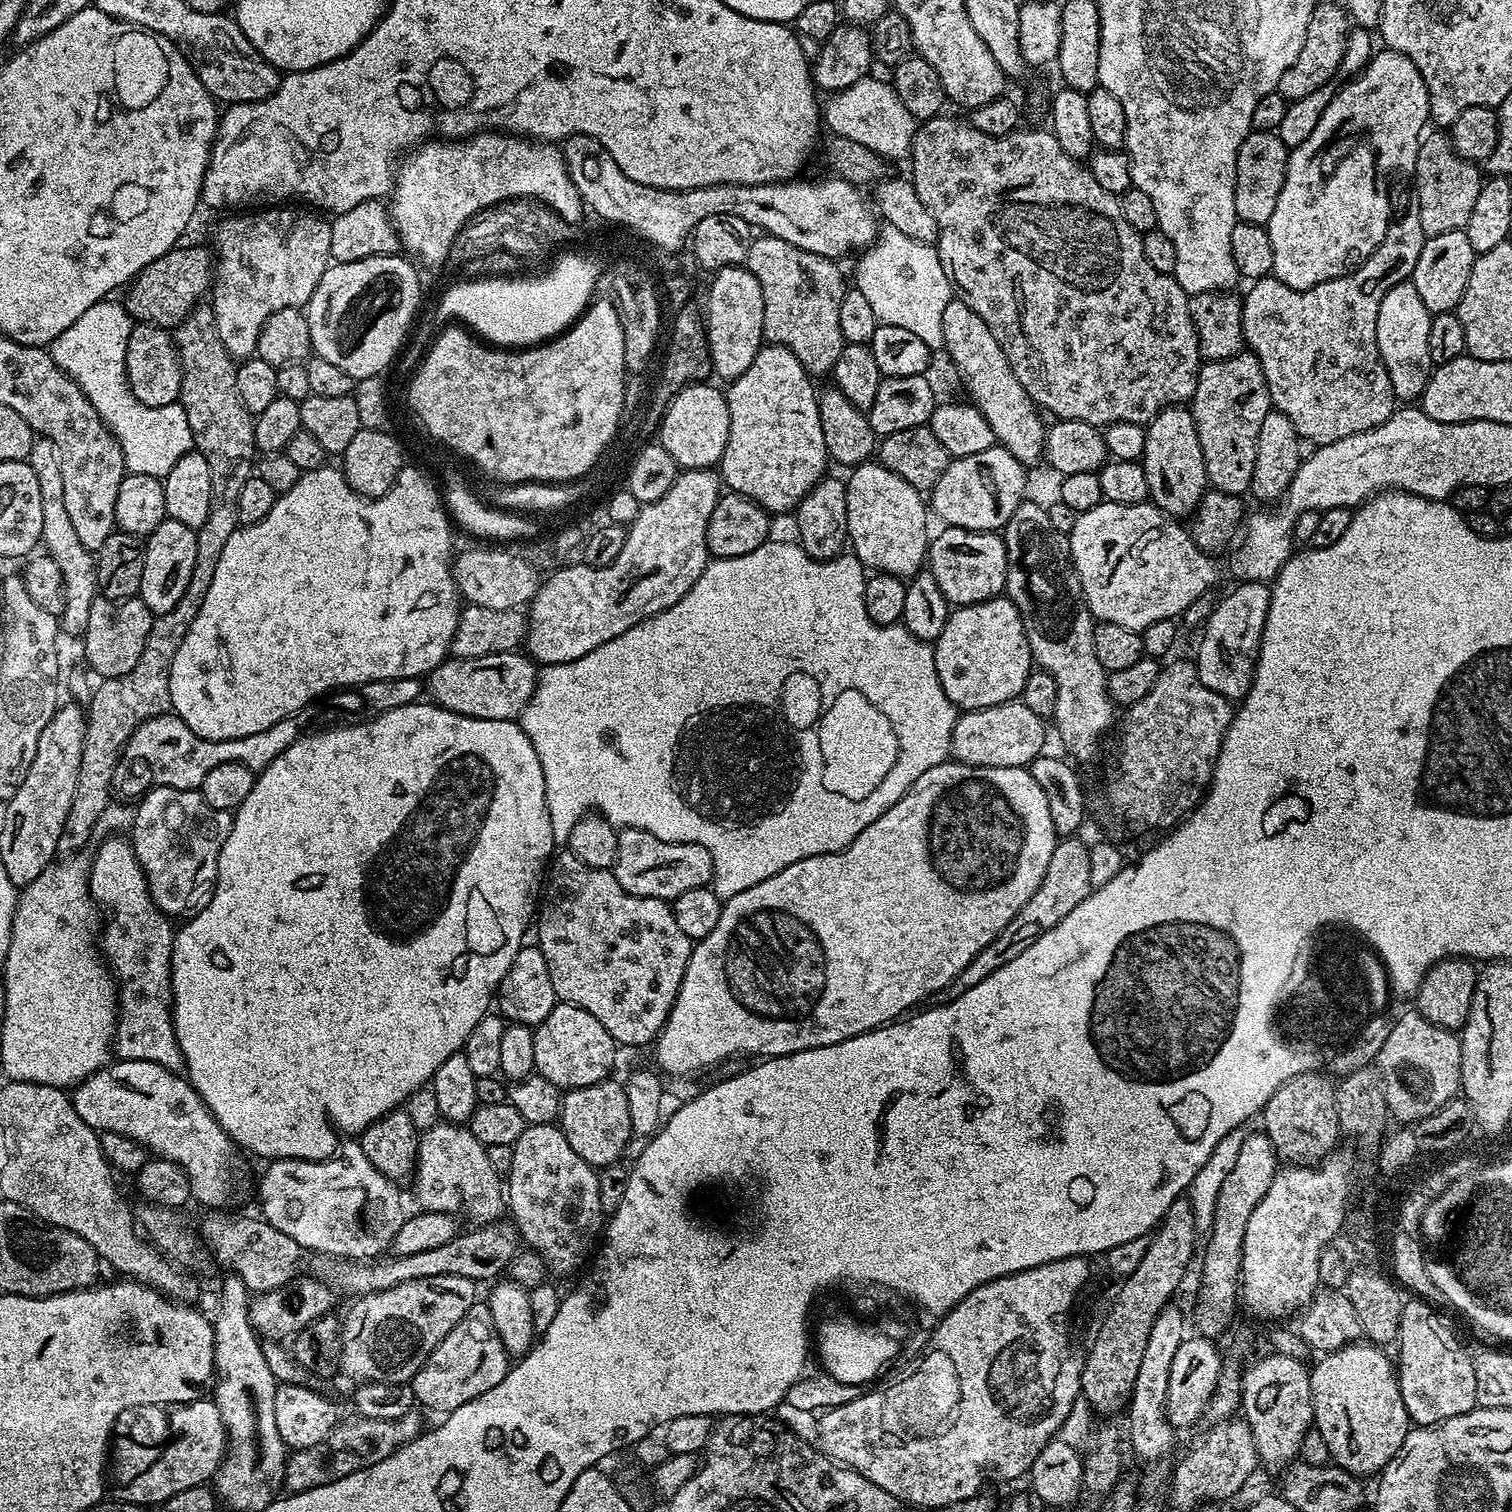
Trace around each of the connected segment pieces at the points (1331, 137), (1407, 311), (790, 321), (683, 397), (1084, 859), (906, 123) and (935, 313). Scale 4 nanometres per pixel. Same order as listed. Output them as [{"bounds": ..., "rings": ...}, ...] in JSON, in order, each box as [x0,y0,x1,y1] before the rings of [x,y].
[{"bounds":[1266,50,1430,290],"rings":[[[1391,50],[1383,51],[1377,51],[1372,59],[1368,61],[1368,65],[1364,67],[1364,71],[1359,76],[1347,81],[1341,87],[1344,89],[1337,96],[1333,95],[1329,99],[1328,103],[1319,111],[1320,117],[1310,130],[1310,138],[1306,138],[1297,148],[1289,151],[1288,165],[1278,194],[1278,203],[1274,206],[1274,214],[1270,214],[1266,229],[1269,234],[1270,244],[1273,246],[1271,275],[1277,276],[1279,280],[1286,282],[1286,286],[1290,286],[1294,290],[1313,288],[1327,280],[1346,275],[1353,268],[1363,264],[1368,259],[1369,254],[1384,241],[1384,235],[1388,229],[1390,217],[1393,215],[1394,207],[1392,208],[1392,200],[1388,197],[1388,184],[1384,181],[1383,174],[1380,173],[1380,160],[1388,160],[1389,166],[1397,168],[1400,172],[1415,173],[1418,146],[1426,132],[1424,123],[1427,125],[1430,120],[1426,82],[1422,82],[1422,74],[1418,74],[1418,66],[1414,66],[1414,62],[1410,62],[1408,56],[1403,56],[1402,53]]]},{"bounds":[1378,279,1433,402],"rings":[[[1411,279],[1403,280],[1398,286],[1394,286],[1382,298],[1382,306],[1378,306],[1378,350],[1382,362],[1386,366],[1386,374],[1390,374],[1390,386],[1394,390],[1397,401],[1416,402],[1423,397],[1424,387],[1432,377],[1433,362],[1430,358],[1430,322],[1433,313],[1426,310],[1418,290],[1414,290]]]},{"bounds":[746,234,846,378],"rings":[[[767,234],[757,235],[753,239],[746,261],[748,272],[754,274],[754,278],[758,278],[758,286],[762,286],[765,341],[793,352],[804,369],[816,378],[823,372],[824,375],[831,373],[832,367],[838,362],[838,354],[842,354],[845,345],[842,326],[838,326],[838,310],[842,307],[846,283],[844,284],[844,276],[838,265],[836,260],[810,254],[810,250],[790,246],[790,242],[782,242],[782,238]]]},{"bounds":[658,382,730,469],"rings":[[[697,382],[684,388],[668,403],[664,418],[658,425],[658,443],[671,454],[681,469],[711,469],[719,465],[726,450],[726,438],[730,434],[730,410],[728,397],[723,391],[711,388],[711,383]]]},{"bounds":[946,835,1094,1000],"rings":[[[1079,835],[1057,839],[1054,854],[1050,854],[1050,866],[1046,866],[1046,874],[1042,878],[1040,888],[1032,895],[1030,902],[1026,902],[1026,906],[1022,906],[1022,910],[1014,914],[1006,930],[1002,930],[998,938],[990,942],[990,946],[980,951],[970,964],[950,981],[946,988],[948,1000],[966,994],[966,990],[970,990],[970,986],[978,986],[982,978],[990,978],[990,974],[994,974],[998,966],[1006,966],[1013,958],[1018,958],[1018,954],[1022,954],[1026,946],[1046,934],[1046,930],[1058,926],[1058,922],[1062,922],[1062,918],[1066,918],[1066,914],[1070,914],[1070,910],[1074,910],[1078,902],[1088,897],[1094,887],[1094,881],[1091,876],[1089,845],[1085,842],[1083,844],[1080,839]]]},{"bounds":[824,76,918,160],"rings":[[[867,76],[843,91],[833,93],[824,108],[824,120],[835,135],[850,138],[887,160],[904,159],[911,153],[918,122],[903,105],[889,81]]]},{"bounds":[854,223,954,350],"rings":[[[883,223],[877,231],[875,242],[863,253],[862,260],[856,268],[854,286],[861,290],[865,299],[873,309],[877,323],[890,326],[905,327],[921,338],[930,350],[939,349],[943,343],[942,313],[946,310],[948,301],[954,298],[954,289],[951,280],[942,268],[940,256],[935,245],[924,244],[916,239],[907,238],[894,226]]]}]

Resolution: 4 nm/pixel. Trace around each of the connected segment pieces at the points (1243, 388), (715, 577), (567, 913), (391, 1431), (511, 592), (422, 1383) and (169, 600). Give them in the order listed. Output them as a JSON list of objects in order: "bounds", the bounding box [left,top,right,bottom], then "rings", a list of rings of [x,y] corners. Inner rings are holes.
[{"bounds":[1190,350,1271,496],"rings":[[[1245,350],[1230,359],[1207,361],[1201,365],[1190,411],[1202,446],[1209,485],[1215,491],[1239,496],[1249,491],[1257,453],[1256,437],[1271,410],[1262,366],[1252,353]]]},{"bounds":[518,538,958,902],"rings":[[[769,538],[764,541],[762,546],[758,546],[758,550],[754,550],[750,554],[742,554],[725,560],[709,559],[708,565],[702,570],[702,574],[696,579],[694,586],[690,586],[690,590],[678,602],[674,602],[674,606],[662,610],[650,620],[636,624],[630,630],[626,630],[626,634],[590,650],[590,654],[586,654],[574,662],[562,662],[541,667],[536,677],[534,694],[524,707],[523,712],[520,713],[518,723],[520,729],[526,734],[526,738],[530,738],[530,742],[534,746],[534,754],[538,754],[538,762],[542,762],[542,774],[546,782],[546,806],[550,814],[550,826],[556,844],[567,845],[574,826],[593,809],[612,824],[624,828],[641,828],[654,834],[654,838],[659,840],[669,840],[679,844],[701,844],[706,846],[712,859],[712,882],[710,885],[712,893],[722,902],[734,898],[734,894],[742,894],[742,890],[750,890],[750,886],[758,886],[758,882],[766,882],[766,878],[786,870],[786,866],[794,866],[794,862],[798,862],[802,858],[814,858],[822,854],[841,852],[846,846],[850,846],[850,842],[854,842],[854,838],[858,838],[858,834],[862,834],[862,830],[866,830],[866,826],[870,826],[870,822],[882,818],[882,814],[886,814],[886,810],[890,810],[890,806],[894,806],[894,802],[901,800],[910,790],[910,786],[914,786],[914,782],[918,782],[918,778],[922,778],[922,774],[926,774],[926,770],[945,763],[949,759],[952,750],[952,731],[958,715],[956,705],[950,702],[950,698],[946,698],[946,690],[942,690],[942,682],[938,682],[935,647],[929,641],[920,640],[914,634],[910,634],[905,630],[903,623],[876,624],[870,618],[870,614],[866,614],[865,579],[866,569],[854,554],[841,554],[835,560],[815,560],[813,556],[806,554],[806,550],[800,547],[799,543],[792,541],[791,544],[788,540]]]},{"bounds":[538,852,694,1048],"rings":[[[561,852],[560,869],[553,874],[552,881],[551,876],[547,881],[538,908],[538,947],[542,950],[542,958],[546,958],[556,999],[594,1014],[617,1045],[624,1047],[625,1044],[628,1048],[651,1045],[663,1030],[678,998],[694,941],[682,934],[669,901],[630,894],[622,890],[615,871],[586,866],[576,860],[572,852]]]},{"bounds":[283,1410,422,1493],"rings":[[[413,1410],[402,1414],[402,1418],[393,1420],[375,1420],[359,1414],[353,1420],[344,1420],[335,1425],[318,1446],[310,1446],[293,1451],[287,1457],[283,1487],[289,1493],[314,1490],[318,1486],[326,1486],[338,1482],[338,1478],[346,1478],[346,1474],[354,1474],[358,1470],[366,1470],[382,1458],[390,1458],[403,1444],[408,1444],[422,1431],[419,1411]]]},{"bounds":[452,546,540,612],"rings":[[[471,546],[465,552],[456,552],[452,560],[452,577],[461,597],[468,604],[477,604],[490,610],[511,612],[525,607],[536,596],[540,576],[522,558],[503,556],[499,547]],[[539,577],[539,578],[538,578]]]},{"bounds":[411,1302,510,1414],"rings":[[[477,1302],[472,1309],[438,1342],[438,1346],[426,1358],[426,1362],[411,1380],[416,1395],[417,1405],[421,1409],[429,1408],[432,1412],[447,1414],[466,1406],[478,1394],[486,1394],[493,1386],[498,1386],[506,1378],[510,1367],[508,1351],[504,1349],[504,1340],[498,1338],[496,1323],[490,1314],[487,1303]]]},{"bounds":[138,519,198,614],"rings":[[[164,519],[159,526],[148,533],[143,541],[142,586],[138,599],[154,614],[171,610],[178,598],[186,594],[190,573],[194,571],[194,558],[198,558],[197,529],[177,520]]]}]

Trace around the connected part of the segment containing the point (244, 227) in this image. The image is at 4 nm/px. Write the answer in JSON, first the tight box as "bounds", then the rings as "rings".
{"bounds":[210,206,331,358],"rings":[[[268,206],[263,210],[245,211],[248,212],[245,216],[232,214],[229,220],[222,221],[216,228],[210,311],[212,321],[216,323],[218,338],[222,338],[233,358],[248,358],[255,353],[260,331],[270,314],[287,308],[303,309],[328,268],[331,223],[315,211],[299,212],[296,208],[299,207]]]}

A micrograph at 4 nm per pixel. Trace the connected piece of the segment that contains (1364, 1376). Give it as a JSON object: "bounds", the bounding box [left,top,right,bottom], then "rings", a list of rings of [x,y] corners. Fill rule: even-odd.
{"bounds":[1310,1342,1410,1478],"rings":[[[1371,1342],[1347,1344],[1336,1352],[1321,1355],[1320,1361],[1310,1368],[1314,1428],[1321,1432],[1323,1441],[1329,1447],[1331,1463],[1361,1478],[1367,1478],[1371,1472],[1372,1475],[1378,1474],[1402,1451],[1410,1427],[1397,1380],[1397,1369],[1384,1352],[1387,1351],[1383,1347]]]}

